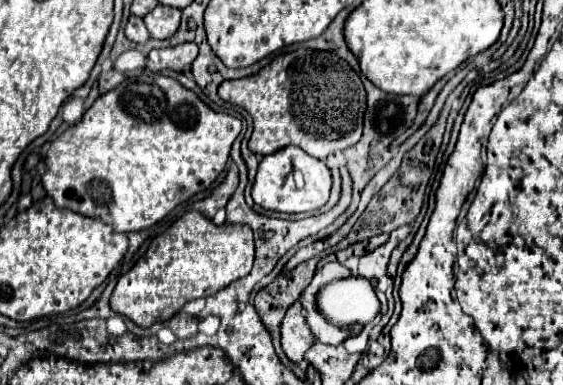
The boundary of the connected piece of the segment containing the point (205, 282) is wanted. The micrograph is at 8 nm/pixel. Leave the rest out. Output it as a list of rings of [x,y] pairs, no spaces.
[[[191,210],[163,234],[155,236],[147,252],[119,278],[111,294],[111,310],[141,328],[149,328],[155,322],[167,322],[187,302],[213,296],[231,282],[247,276],[253,266],[253,254],[253,230],[249,226],[217,226],[201,212]]]

